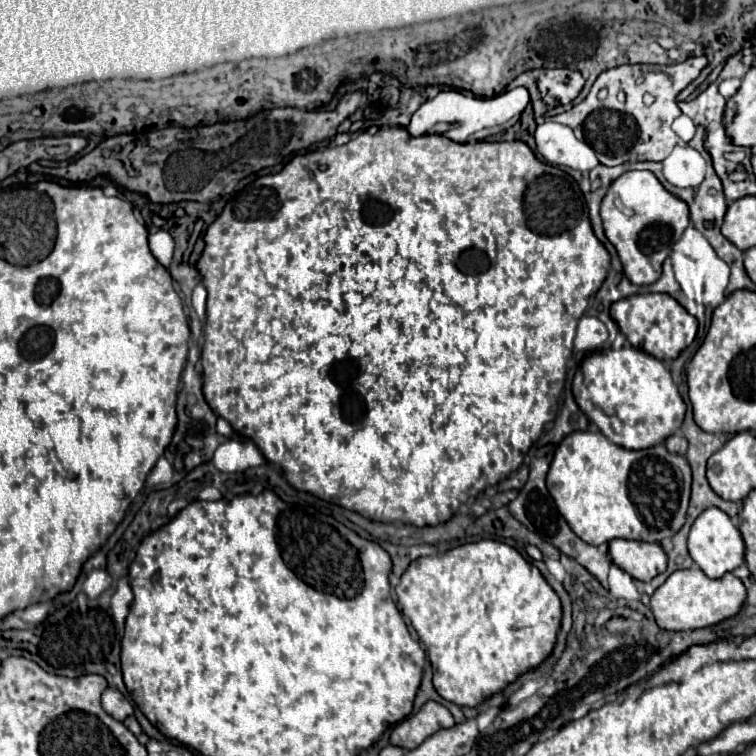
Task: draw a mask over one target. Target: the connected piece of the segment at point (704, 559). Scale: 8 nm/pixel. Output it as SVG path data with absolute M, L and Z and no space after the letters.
M708 508L694 520L688 534L688 552L708 578L722 578L726 572L744 564L744 540L728 514L720 508Z

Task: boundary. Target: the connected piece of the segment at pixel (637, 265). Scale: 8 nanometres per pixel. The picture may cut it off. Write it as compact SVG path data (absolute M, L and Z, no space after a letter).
M630 170L618 176L602 198L600 216L606 238L614 244L622 260L624 274L638 286L652 284L660 278L662 264L670 254L672 244L680 240L680 234L690 224L688 204L668 192L648 170Z

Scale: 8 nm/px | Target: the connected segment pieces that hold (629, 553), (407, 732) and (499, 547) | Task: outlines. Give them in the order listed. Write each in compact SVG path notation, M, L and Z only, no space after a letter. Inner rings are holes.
M612 540L608 544L612 562L628 572L634 580L650 582L656 574L666 570L666 554L660 544L634 542L634 540Z
M428 700L414 716L408 716L396 724L396 728L392 730L390 742L400 748L414 750L436 730L452 728L454 724L456 722L446 706L442 706L434 700Z
M498 540L470 542L470 544L456 546L456 548L444 552L444 554L438 554L438 556L416 558L416 562L410 562L410 566L404 570L404 574L400 576L400 584L394 590L396 590L398 604L400 604L400 610L402 610L404 618L408 614L408 620L414 626L414 630L418 632L420 642L426 646L426 652L430 656L430 664L432 664L432 670L434 670L434 686L436 686L438 694L444 700L450 700L450 702L454 702L458 706L476 706L476 704L480 704L484 698L500 692L506 684L514 682L522 672L526 672L526 670L538 666L540 662L544 662L552 654L552 648L554 648L554 642L556 642L556 632L560 630L562 608L560 608L560 598L556 596L552 586L544 580L540 570L534 564L530 564L518 550L514 550L512 546L508 546L504 542L498 542Z

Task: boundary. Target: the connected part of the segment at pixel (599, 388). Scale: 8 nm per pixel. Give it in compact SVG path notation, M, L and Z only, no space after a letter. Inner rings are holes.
M632 346L592 352L574 378L572 392L584 414L618 446L642 450L664 442L682 426L686 404L662 360Z

